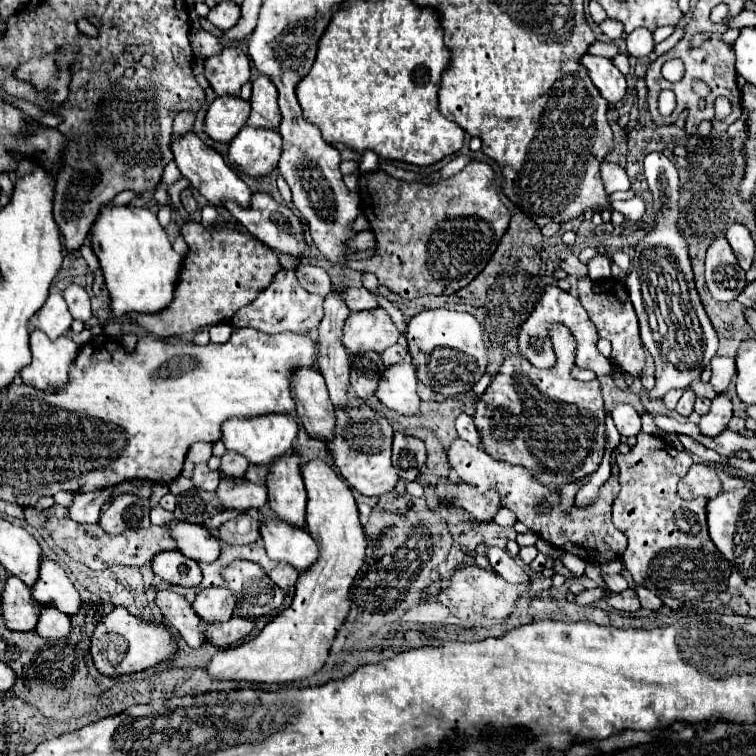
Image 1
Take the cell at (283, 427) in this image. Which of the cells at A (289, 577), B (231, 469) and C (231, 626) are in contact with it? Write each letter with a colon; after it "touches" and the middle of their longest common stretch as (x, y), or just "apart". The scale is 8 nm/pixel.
A: apart
B: touches (240, 454)
C: apart

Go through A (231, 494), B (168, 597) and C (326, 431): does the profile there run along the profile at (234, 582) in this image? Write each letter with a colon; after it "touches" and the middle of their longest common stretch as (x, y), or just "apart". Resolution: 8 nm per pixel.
A: apart
B: apart
C: apart

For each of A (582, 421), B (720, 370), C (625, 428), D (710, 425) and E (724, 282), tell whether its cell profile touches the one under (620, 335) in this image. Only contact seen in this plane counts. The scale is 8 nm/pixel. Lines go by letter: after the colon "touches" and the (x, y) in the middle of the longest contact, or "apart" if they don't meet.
A: apart
B: apart
C: apart
D: apart
E: apart

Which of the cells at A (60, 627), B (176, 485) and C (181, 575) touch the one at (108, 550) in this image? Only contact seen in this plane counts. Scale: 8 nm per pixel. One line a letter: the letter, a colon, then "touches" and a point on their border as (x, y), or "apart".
A: apart
B: apart
C: touches (161, 552)

